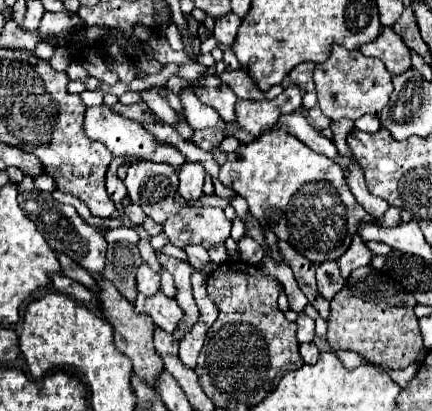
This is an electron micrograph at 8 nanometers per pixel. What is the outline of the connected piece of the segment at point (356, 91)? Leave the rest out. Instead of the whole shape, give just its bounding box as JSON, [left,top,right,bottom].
[313,46,393,120]

